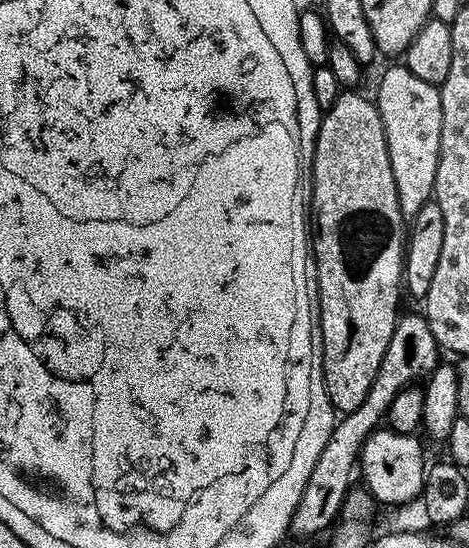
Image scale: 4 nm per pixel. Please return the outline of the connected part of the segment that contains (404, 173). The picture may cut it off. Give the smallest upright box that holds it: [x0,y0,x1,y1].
[375,62,443,218]

